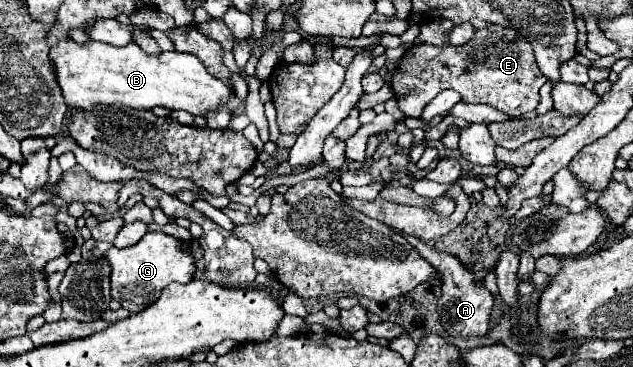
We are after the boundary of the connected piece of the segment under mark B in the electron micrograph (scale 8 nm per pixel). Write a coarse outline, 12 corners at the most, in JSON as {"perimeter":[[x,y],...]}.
{"perimeter":[[67,39],[51,47],[65,103],[207,117],[245,99],[179,51]]}

